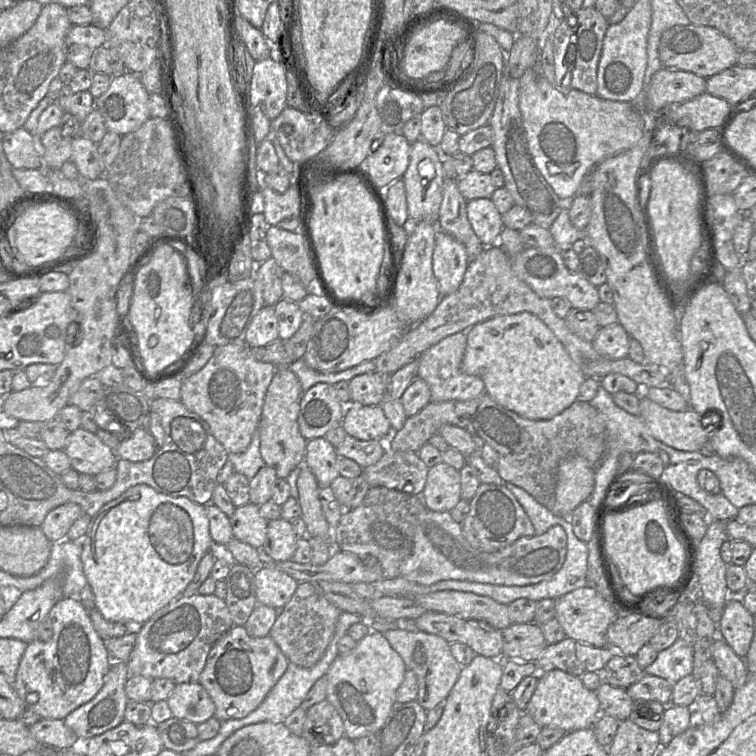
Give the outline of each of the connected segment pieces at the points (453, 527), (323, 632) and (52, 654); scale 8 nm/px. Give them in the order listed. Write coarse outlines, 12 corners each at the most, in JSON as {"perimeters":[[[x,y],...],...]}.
{"perimeters":[[[450,512],[419,515],[400,576],[431,585],[545,581],[562,567],[560,525],[495,552]],[[299,582],[268,635],[290,663],[324,655],[341,612]],[[77,597],[51,608],[12,687],[63,720],[100,691],[113,660]]]}

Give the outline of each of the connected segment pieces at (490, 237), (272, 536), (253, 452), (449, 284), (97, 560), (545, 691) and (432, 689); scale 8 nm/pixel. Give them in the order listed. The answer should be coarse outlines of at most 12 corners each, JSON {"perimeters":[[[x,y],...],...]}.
{"perimeters":[[[490,198],[467,201],[467,217],[485,247],[497,244],[502,214]],[[270,520],[261,551],[271,561],[291,560],[297,539],[289,521]],[[258,428],[246,451],[228,454],[217,476],[224,484],[234,472],[250,481],[265,465]],[[438,229],[432,270],[441,296],[469,265],[465,247]],[[135,485],[91,517],[82,570],[141,626],[218,547],[205,506]],[[562,670],[538,672],[523,713],[566,733],[592,727],[596,692]],[[422,631],[383,634],[416,675],[416,701],[443,703],[463,669],[450,643]]]}

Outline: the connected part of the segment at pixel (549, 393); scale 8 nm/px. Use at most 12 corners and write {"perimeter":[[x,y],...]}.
{"perimeter":[[535,314],[467,332],[464,373],[529,420],[579,397],[586,376]]}

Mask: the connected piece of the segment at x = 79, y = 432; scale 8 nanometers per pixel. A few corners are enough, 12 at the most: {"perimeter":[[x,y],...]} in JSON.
{"perimeter":[[70,432],[71,468],[96,476],[115,468],[115,451],[96,433]]}

